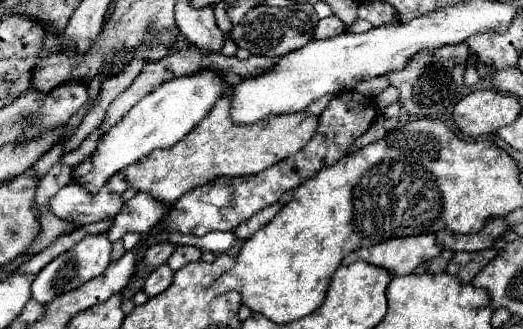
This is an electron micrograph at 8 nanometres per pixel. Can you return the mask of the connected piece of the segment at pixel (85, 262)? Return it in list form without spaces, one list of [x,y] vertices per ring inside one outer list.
[[[97,234],[97,236],[85,236],[77,246],[73,246],[71,250],[63,252],[61,256],[57,256],[53,262],[49,262],[33,280],[33,300],[37,300],[39,304],[49,304],[53,298],[57,298],[63,292],[69,292],[73,288],[79,288],[81,284],[85,284],[87,280],[103,274],[107,270],[111,262],[111,242],[105,234]]]

